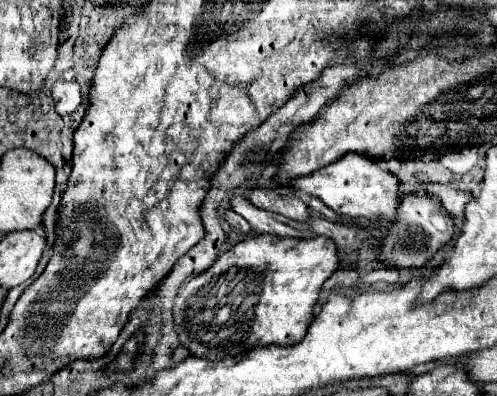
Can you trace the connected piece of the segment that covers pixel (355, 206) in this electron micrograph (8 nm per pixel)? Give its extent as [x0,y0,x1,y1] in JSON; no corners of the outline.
[287,154,399,220]

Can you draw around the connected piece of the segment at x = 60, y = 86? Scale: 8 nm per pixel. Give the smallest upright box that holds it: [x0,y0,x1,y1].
[51,80,81,116]

